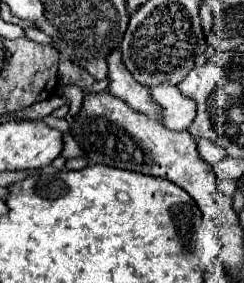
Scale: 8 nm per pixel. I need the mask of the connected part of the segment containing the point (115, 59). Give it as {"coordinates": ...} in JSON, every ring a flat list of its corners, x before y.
{"coordinates":[[111,51,107,57,107,65,109,65,109,93,123,99,125,103,129,103,135,111,145,113,151,119,161,119,159,117,159,107,151,101,149,97,149,87,143,87,139,83,135,83,135,79,129,75,129,71,125,69,123,61,121,61,121,51]]}

